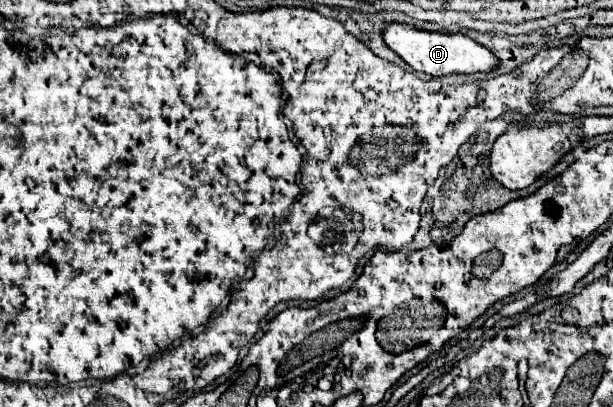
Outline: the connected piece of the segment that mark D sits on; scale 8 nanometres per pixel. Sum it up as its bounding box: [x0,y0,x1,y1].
[382,23,498,77]

